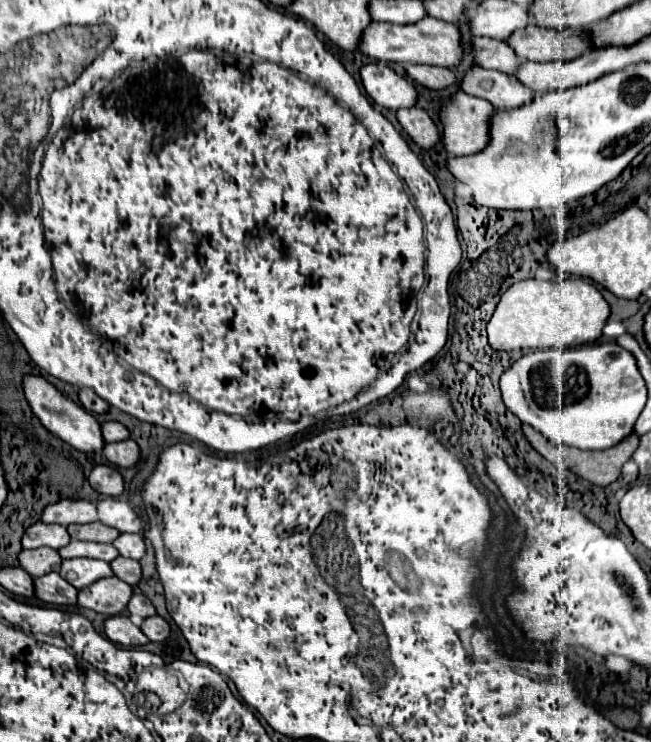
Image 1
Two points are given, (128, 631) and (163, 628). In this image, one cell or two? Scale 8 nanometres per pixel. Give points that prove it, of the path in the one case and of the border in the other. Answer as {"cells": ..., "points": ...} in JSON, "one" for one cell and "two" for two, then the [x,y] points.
{"cells":"two","points":[[138,623],[139,629],[141,629],[141,631],[146,635],[146,638],[149,639],[149,642]]}

